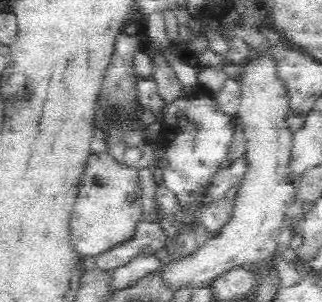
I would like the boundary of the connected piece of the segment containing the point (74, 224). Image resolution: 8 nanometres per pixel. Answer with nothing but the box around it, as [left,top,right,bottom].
[70,153,145,257]

